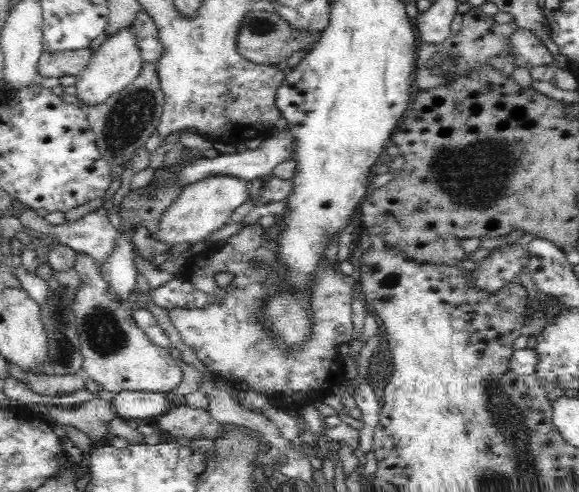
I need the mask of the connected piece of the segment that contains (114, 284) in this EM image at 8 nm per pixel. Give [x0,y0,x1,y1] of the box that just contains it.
[100,224,137,301]

